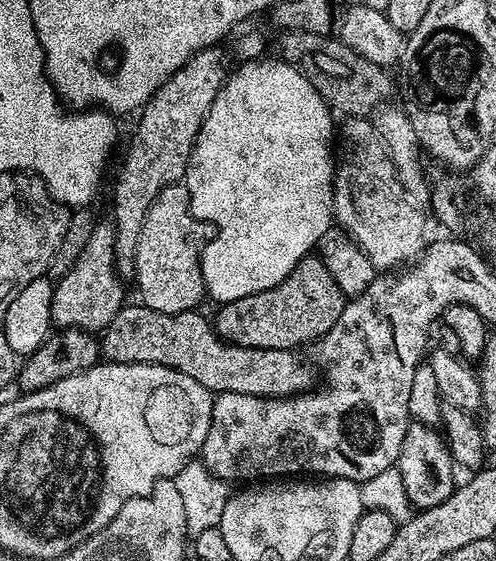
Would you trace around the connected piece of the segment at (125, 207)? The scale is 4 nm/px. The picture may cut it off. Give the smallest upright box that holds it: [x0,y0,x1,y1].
[111,46,227,277]

